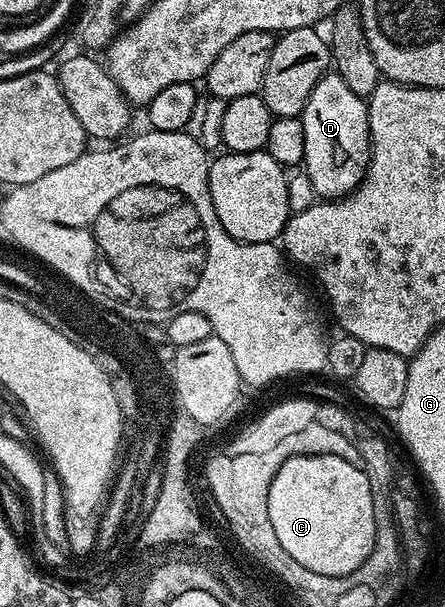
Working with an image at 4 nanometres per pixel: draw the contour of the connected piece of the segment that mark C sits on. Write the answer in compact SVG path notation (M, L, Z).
M319 454L317 456L299 456L287 459L283 467L275 475L267 495L267 511L271 526L274 527L275 536L283 545L283 551L291 555L291 559L301 563L308 571L318 572L319 575L343 575L353 564L362 564L372 553L373 541L376 539L376 519L373 517L371 483L368 482L366 470L360 464L346 461L335 455Z

